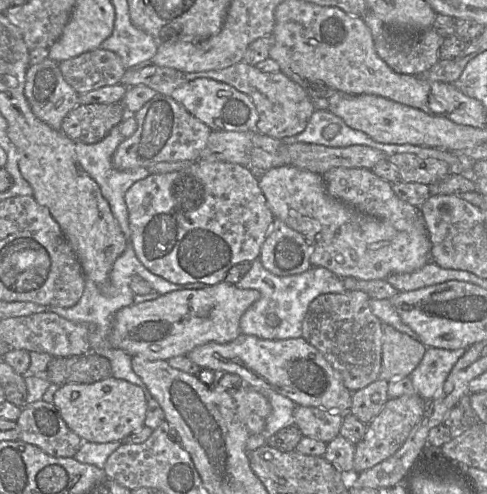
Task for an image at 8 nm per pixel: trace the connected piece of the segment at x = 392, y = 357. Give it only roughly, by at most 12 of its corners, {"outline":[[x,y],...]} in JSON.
{"outline":[[382,323],[379,378],[409,377],[427,347]]}

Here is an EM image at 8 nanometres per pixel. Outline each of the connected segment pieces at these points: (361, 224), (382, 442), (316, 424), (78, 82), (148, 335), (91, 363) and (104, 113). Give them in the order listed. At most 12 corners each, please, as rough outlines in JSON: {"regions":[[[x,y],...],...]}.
{"regions":[[[265,171],[274,217],[310,263],[386,280],[431,262],[421,215],[409,234],[332,198],[322,175]],[[417,393],[388,399],[355,445],[354,472],[396,453],[423,416]],[[297,405],[294,425],[303,436],[330,442],[343,414]],[[101,47],[61,61],[78,94],[118,84],[127,71]],[[226,282],[121,308],[108,343],[150,361],[234,340],[258,290]],[[95,352],[53,357],[45,378],[59,386],[112,376]],[[122,102],[78,104],[61,131],[94,144],[126,116]]]}

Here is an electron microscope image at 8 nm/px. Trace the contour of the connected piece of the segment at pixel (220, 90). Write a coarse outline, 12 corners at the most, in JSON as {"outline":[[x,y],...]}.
{"outline":[[198,78],[171,97],[212,131],[255,131],[252,100]]}

